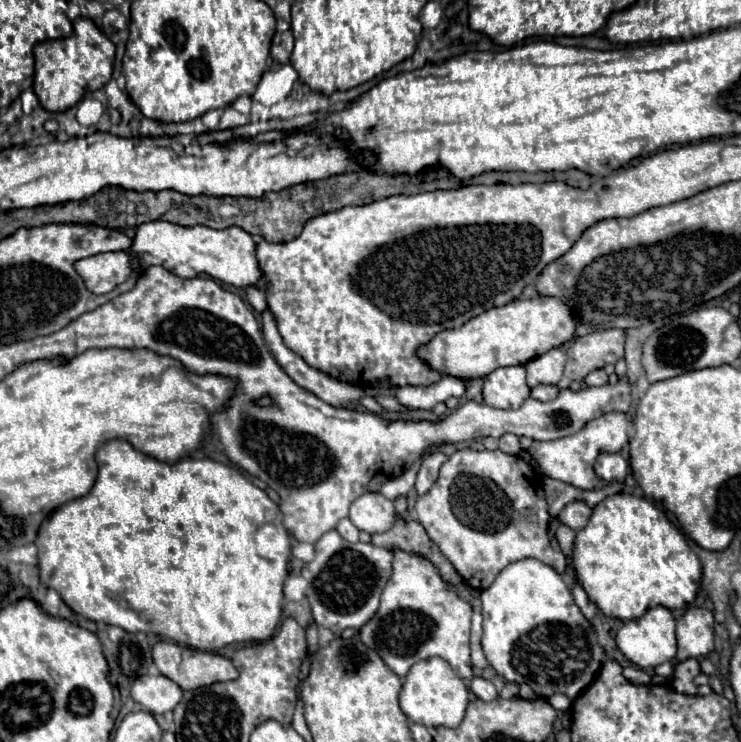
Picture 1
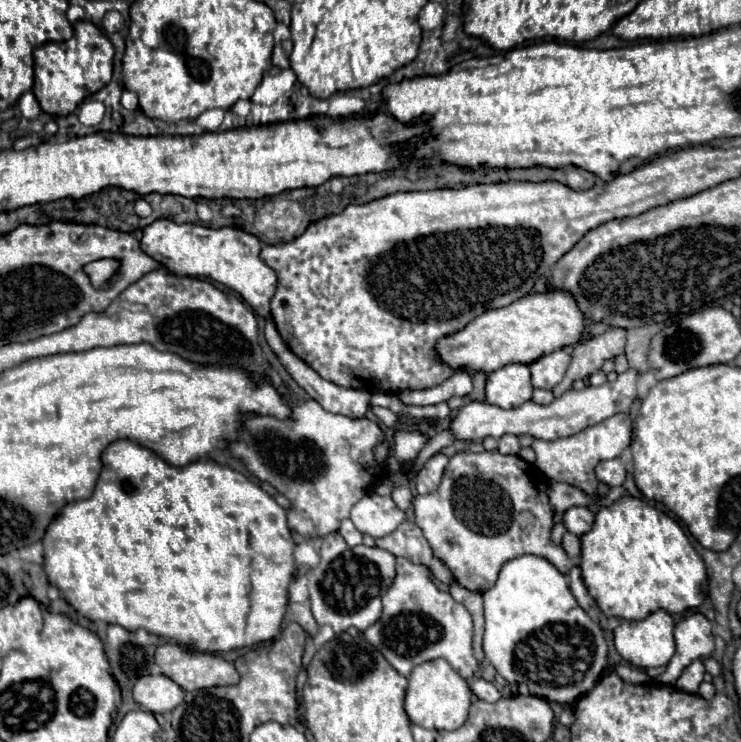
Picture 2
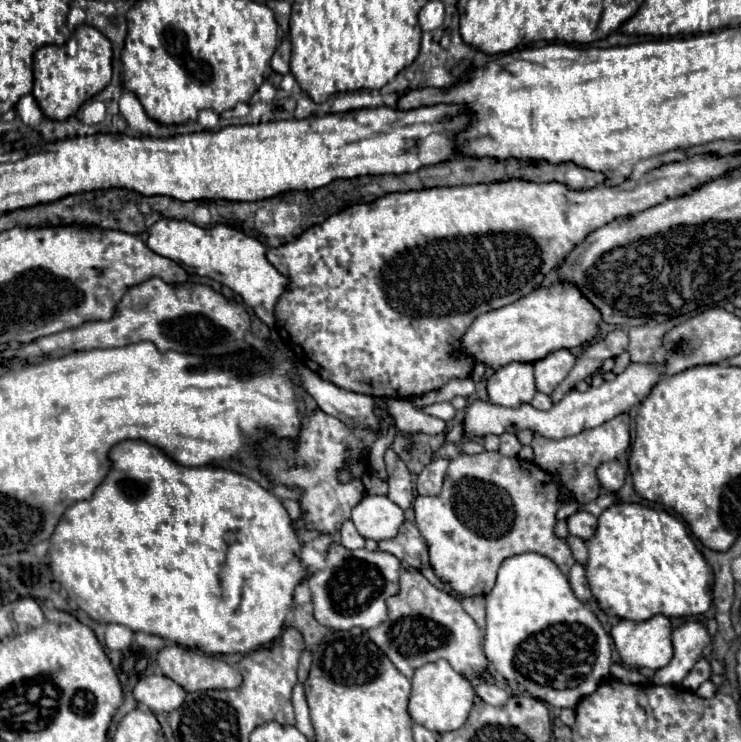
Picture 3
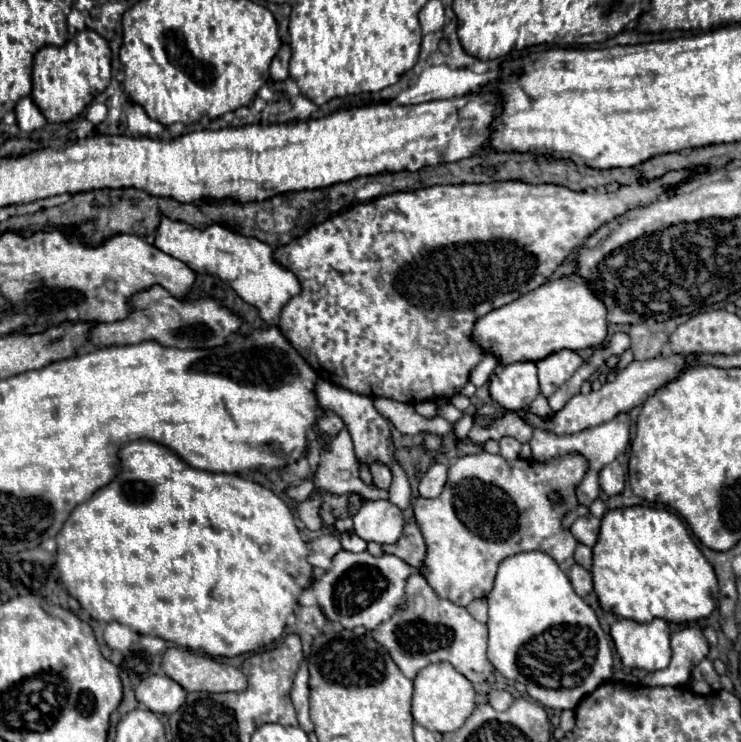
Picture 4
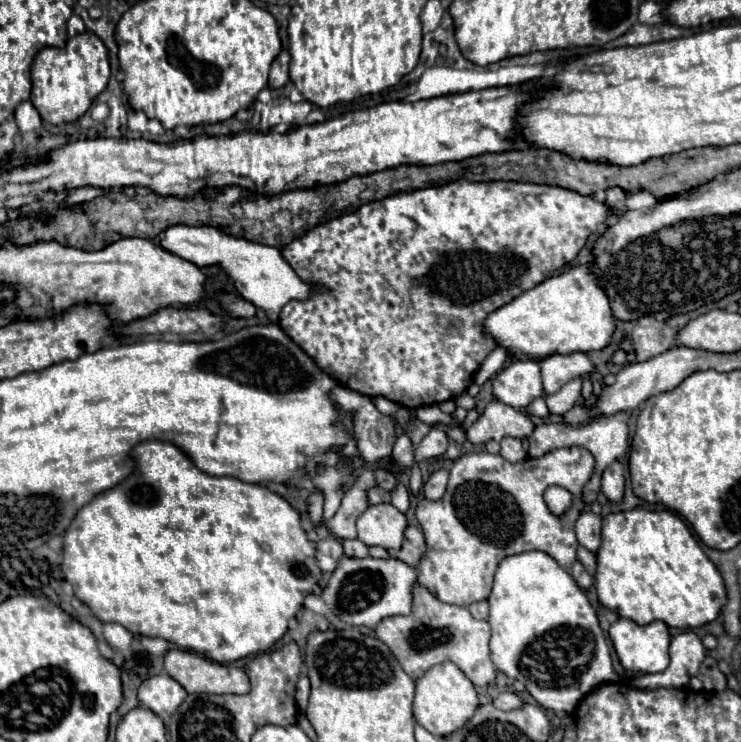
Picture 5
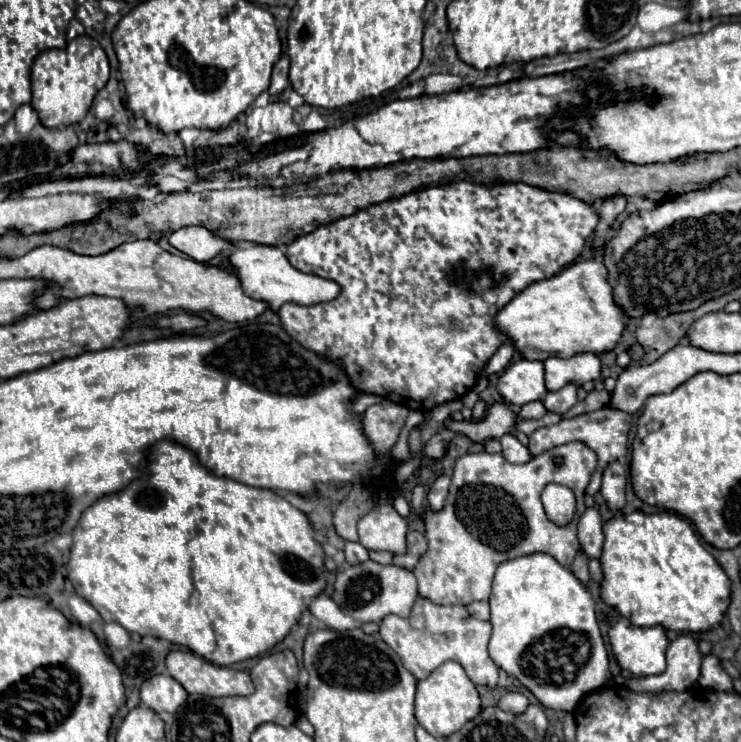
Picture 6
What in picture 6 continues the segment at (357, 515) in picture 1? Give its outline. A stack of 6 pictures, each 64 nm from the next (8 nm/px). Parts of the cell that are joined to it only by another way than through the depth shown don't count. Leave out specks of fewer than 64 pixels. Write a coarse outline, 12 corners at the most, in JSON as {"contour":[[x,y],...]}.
{"contour":[[392,504],[358,522],[368,550],[406,552],[408,520]]}

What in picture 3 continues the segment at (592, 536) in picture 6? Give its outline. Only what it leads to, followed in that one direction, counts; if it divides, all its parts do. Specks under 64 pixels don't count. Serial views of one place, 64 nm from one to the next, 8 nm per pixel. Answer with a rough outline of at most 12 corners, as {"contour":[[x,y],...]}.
{"contour":[[586,510],[568,518],[572,536],[590,540],[596,532],[596,518]]}

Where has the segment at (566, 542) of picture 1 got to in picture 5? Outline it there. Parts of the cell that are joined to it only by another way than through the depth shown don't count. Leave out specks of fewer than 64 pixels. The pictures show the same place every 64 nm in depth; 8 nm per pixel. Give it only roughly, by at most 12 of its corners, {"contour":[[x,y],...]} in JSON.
{"contour":[[578,546],[578,560],[590,576],[596,574],[596,556]]}

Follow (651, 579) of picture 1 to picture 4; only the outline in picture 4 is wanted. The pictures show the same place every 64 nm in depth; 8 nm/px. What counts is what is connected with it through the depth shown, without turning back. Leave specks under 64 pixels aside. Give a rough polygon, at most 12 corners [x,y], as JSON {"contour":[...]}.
{"contour":[[608,510],[592,552],[600,606],[686,624],[716,572],[674,512]]}

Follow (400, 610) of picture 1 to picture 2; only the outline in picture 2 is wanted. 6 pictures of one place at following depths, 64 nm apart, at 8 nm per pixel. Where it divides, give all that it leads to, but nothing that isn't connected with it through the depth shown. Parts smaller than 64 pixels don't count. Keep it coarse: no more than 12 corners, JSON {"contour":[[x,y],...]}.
{"contour":[[396,558],[364,630],[402,676],[436,658],[480,668],[468,610]]}

